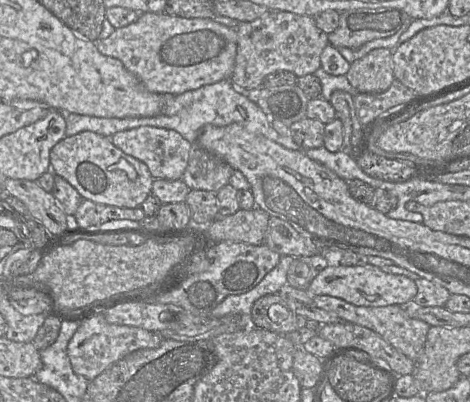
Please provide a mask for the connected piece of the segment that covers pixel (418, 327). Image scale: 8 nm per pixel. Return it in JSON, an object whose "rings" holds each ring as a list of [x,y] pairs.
{"rings":[[[327,295],[315,296],[313,305],[335,313],[341,321],[357,324],[376,332],[391,346],[413,361],[416,361],[421,356],[428,330],[431,327],[422,320],[409,317],[400,305],[383,307],[356,306],[340,298]]]}

